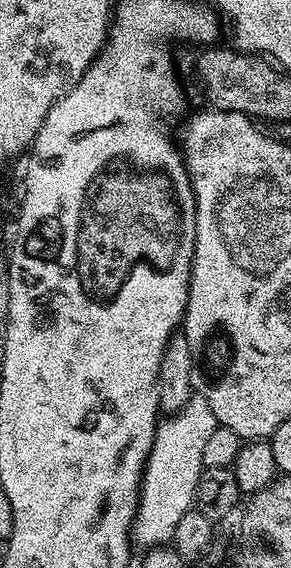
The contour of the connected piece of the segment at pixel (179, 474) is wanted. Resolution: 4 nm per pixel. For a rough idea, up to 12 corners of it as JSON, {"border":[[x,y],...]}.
{"border":[[191,398],[154,432],[132,540],[173,541],[217,427]]}

